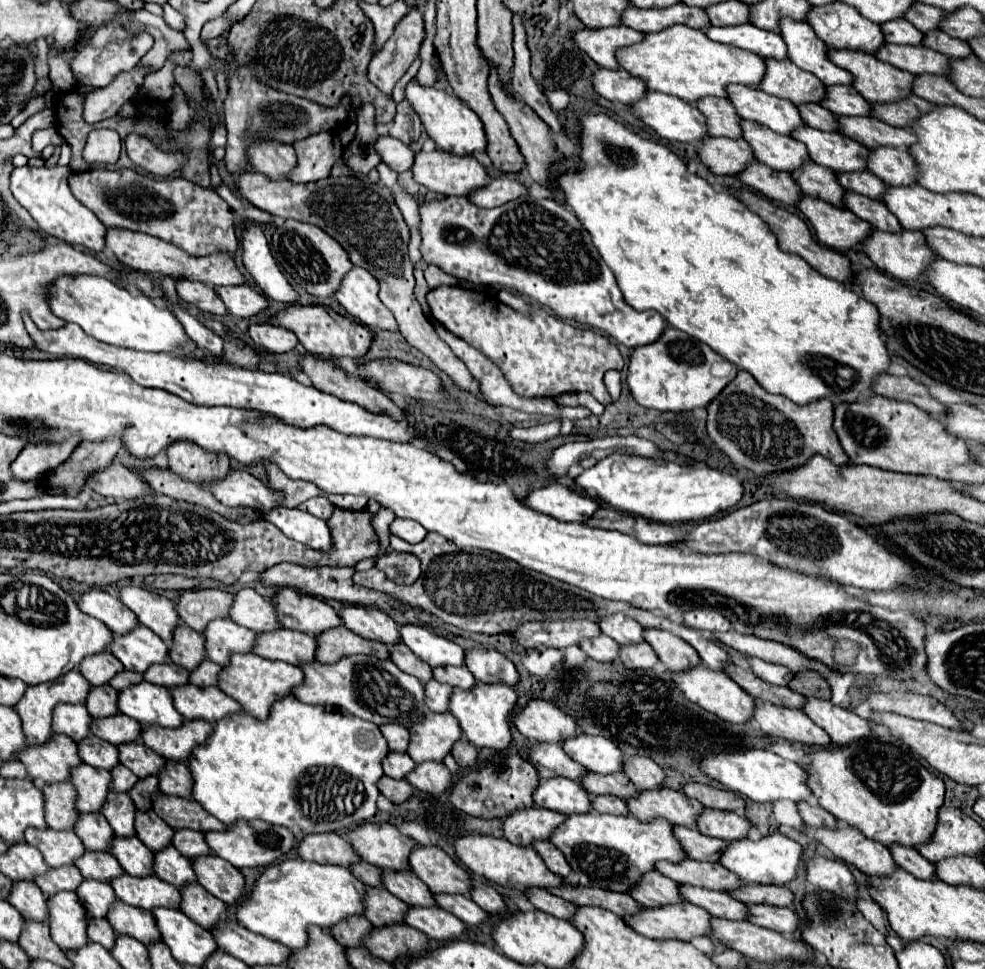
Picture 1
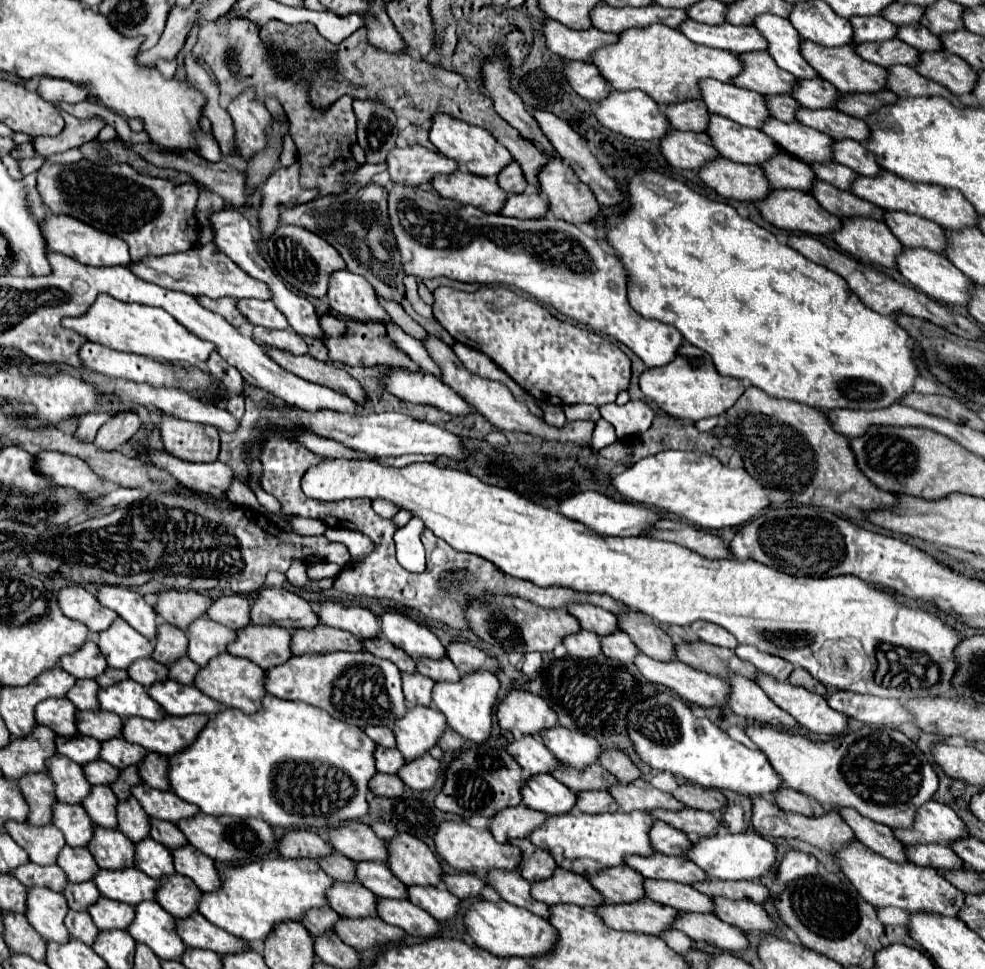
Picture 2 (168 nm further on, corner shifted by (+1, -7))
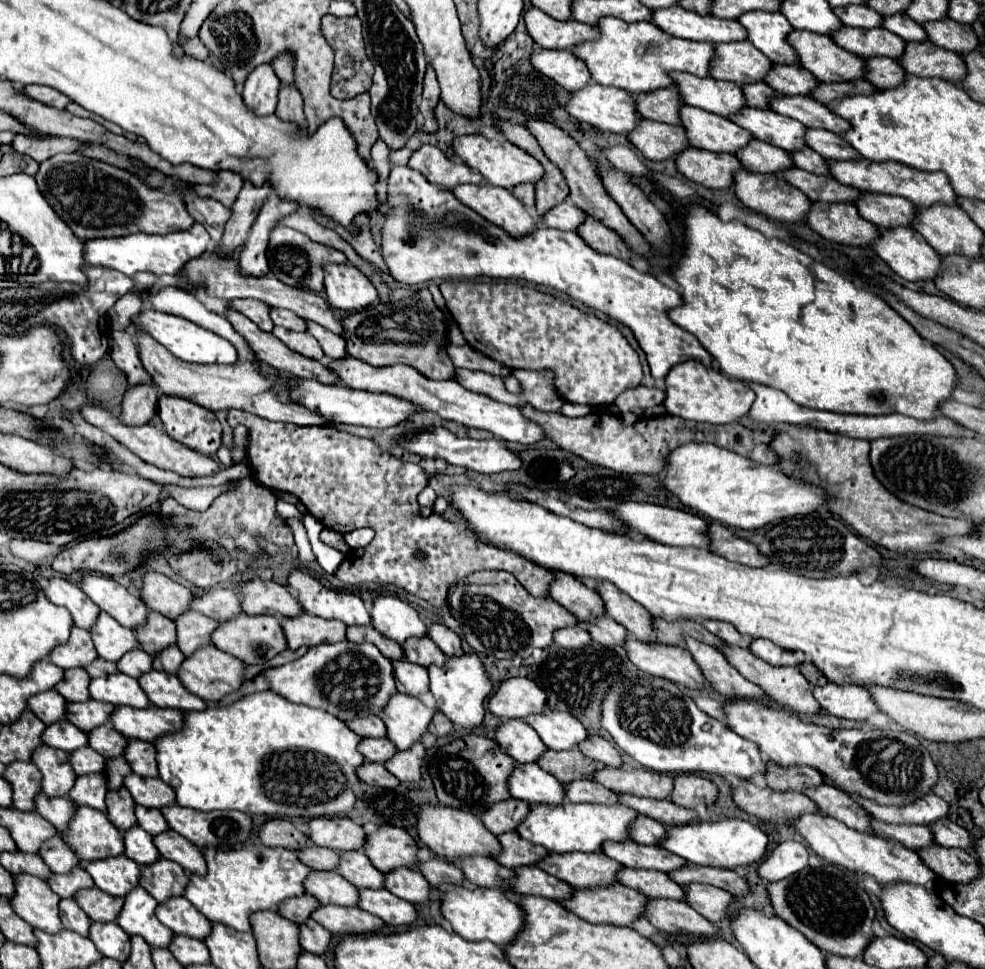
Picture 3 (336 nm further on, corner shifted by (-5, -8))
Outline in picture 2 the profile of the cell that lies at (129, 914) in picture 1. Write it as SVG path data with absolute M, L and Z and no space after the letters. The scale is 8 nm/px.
M100 897L92 907L88 909L94 925L98 929L126 929L134 919L134 907L116 903L110 899Z

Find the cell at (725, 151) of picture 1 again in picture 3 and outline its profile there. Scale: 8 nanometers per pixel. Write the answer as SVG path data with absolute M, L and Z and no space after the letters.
M642 120L642 128L638 128L638 132L632 132L628 140L648 160L670 160L690 148L684 126L670 126L650 120Z

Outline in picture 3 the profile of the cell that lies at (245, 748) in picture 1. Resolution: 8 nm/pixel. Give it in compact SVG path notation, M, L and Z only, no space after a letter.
M266 690L248 694L230 706L186 712L184 728L178 734L164 736L156 742L156 760L160 778L174 788L176 804L200 812L242 810L266 818L300 816L304 820L320 816L348 814L356 796L352 788L360 782L356 768L366 762L358 752L362 736L354 734L344 722L324 710L292 704L286 698Z

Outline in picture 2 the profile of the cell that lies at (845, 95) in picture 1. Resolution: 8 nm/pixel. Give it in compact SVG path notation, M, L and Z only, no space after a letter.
M816 77L816 79L800 79L800 87L796 87L796 95L792 97L802 107L826 109L826 107L836 107L840 91L832 83Z

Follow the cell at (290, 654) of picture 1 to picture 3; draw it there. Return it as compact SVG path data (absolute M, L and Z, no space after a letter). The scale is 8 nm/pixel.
M240 614L234 620L222 622L218 626L218 630L214 630L212 644L218 646L220 650L244 660L246 664L266 664L276 654L280 654L288 648L286 636L284 636L284 630L282 630L282 624L278 618L274 618L274 616L246 616L246 614Z

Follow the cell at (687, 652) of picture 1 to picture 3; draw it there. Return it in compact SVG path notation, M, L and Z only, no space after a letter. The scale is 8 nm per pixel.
M598 584L598 594L602 596L606 604L606 614L612 616L618 624L622 624L636 640L642 642L654 642L654 622L650 612L642 608L640 604L634 604L630 596L622 596L614 584Z

